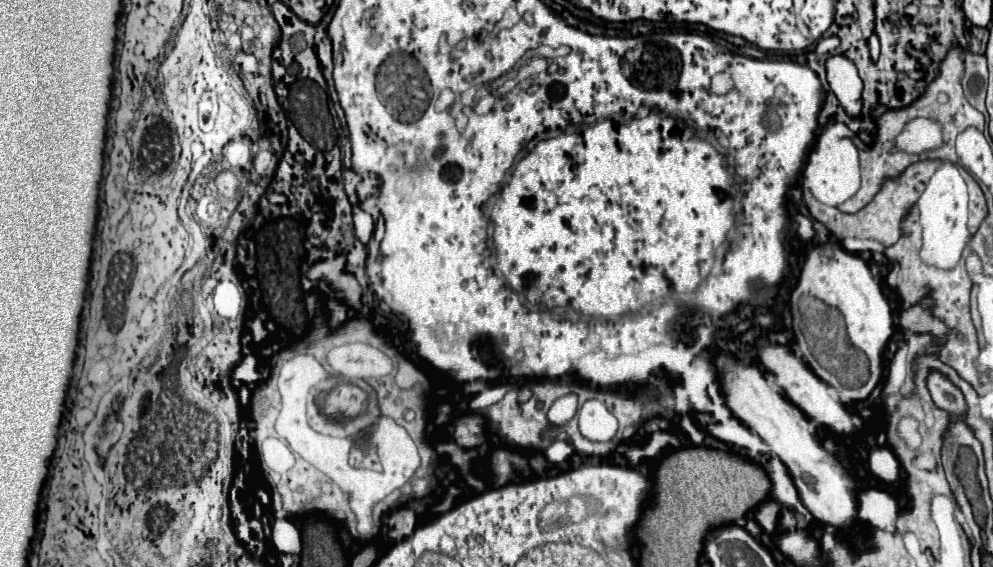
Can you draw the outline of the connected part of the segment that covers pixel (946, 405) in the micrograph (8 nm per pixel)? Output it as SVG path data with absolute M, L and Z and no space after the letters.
M930 374L928 390L938 408L944 408L946 412L964 412L964 396L960 396L960 390L942 374Z

